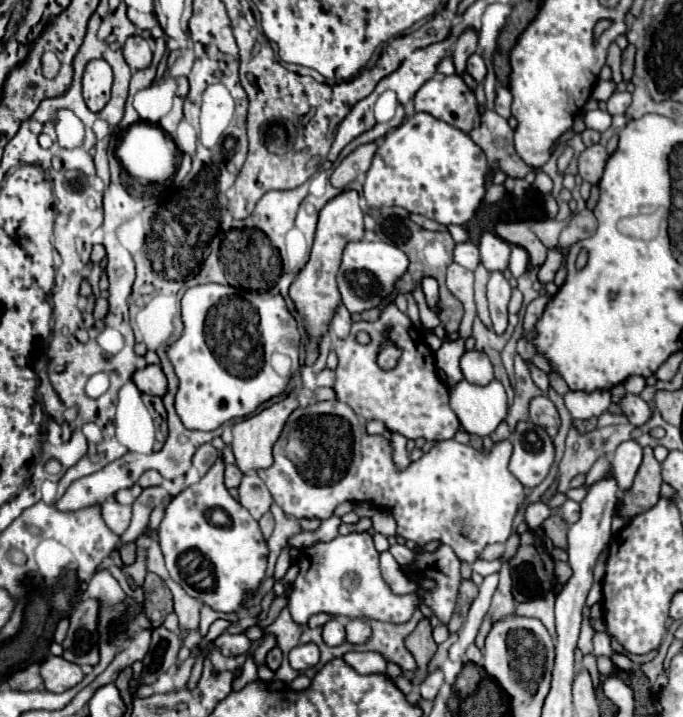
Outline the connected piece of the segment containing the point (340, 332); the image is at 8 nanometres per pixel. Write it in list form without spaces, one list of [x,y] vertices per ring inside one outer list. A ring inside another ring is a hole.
[[[340,304],[332,324],[330,324],[330,332],[336,334],[338,338],[346,338],[348,332],[350,332],[350,326],[352,326],[352,320],[350,320],[350,312],[346,312],[344,304]]]

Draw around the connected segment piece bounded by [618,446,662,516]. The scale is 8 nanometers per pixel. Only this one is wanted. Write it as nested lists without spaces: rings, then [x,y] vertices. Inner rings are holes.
[[[646,446],[644,460],[636,474],[634,486],[628,492],[624,492],[622,508],[618,514],[620,516],[636,516],[640,512],[650,510],[660,500],[660,486],[662,486],[660,462],[654,458],[652,448]]]

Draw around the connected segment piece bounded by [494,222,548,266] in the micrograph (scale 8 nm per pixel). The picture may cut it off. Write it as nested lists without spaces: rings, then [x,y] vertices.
[[[502,222],[494,226],[494,232],[516,246],[522,246],[528,254],[530,254],[530,262],[532,266],[542,266],[546,260],[546,246],[534,236],[534,232],[530,230],[528,222]]]

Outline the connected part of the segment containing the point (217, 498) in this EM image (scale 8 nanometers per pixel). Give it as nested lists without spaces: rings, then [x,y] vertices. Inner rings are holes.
[[[222,456],[198,484],[172,498],[158,536],[170,578],[182,584],[188,596],[212,610],[238,614],[260,592],[268,564],[268,544],[250,512],[228,494]]]

